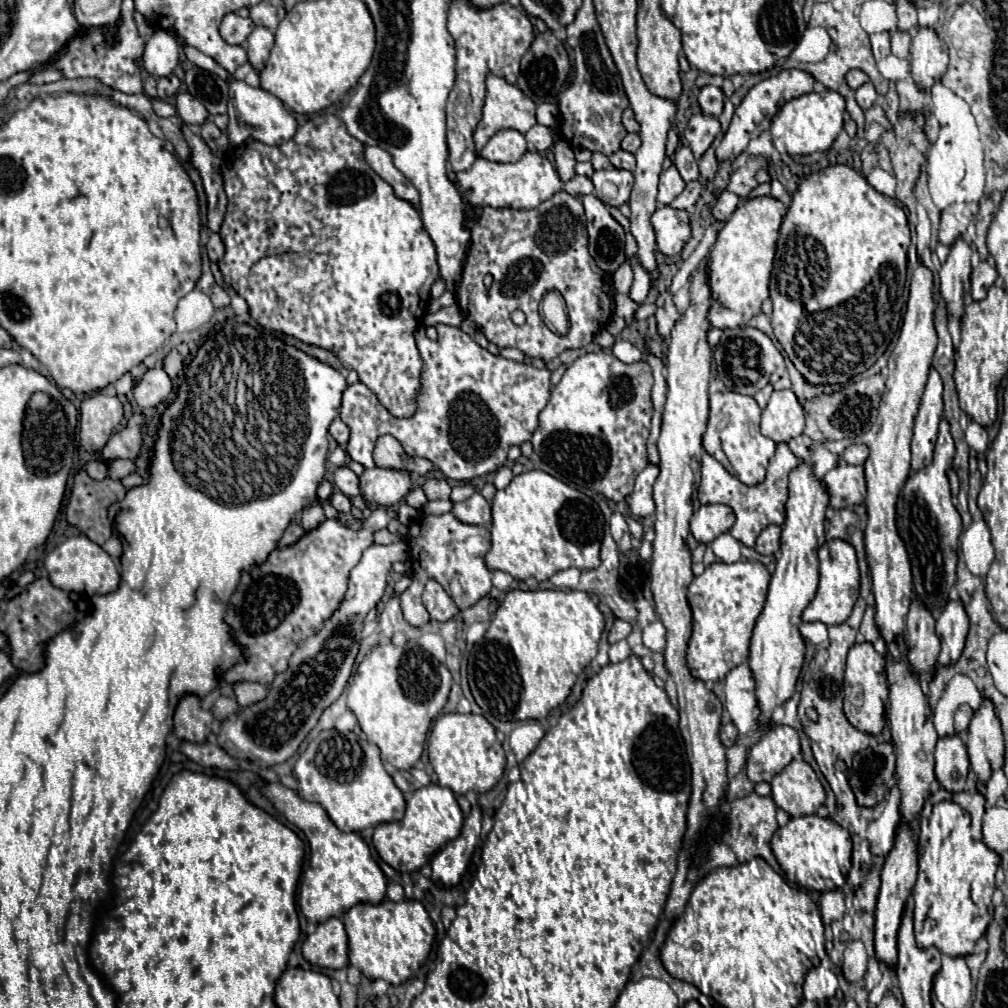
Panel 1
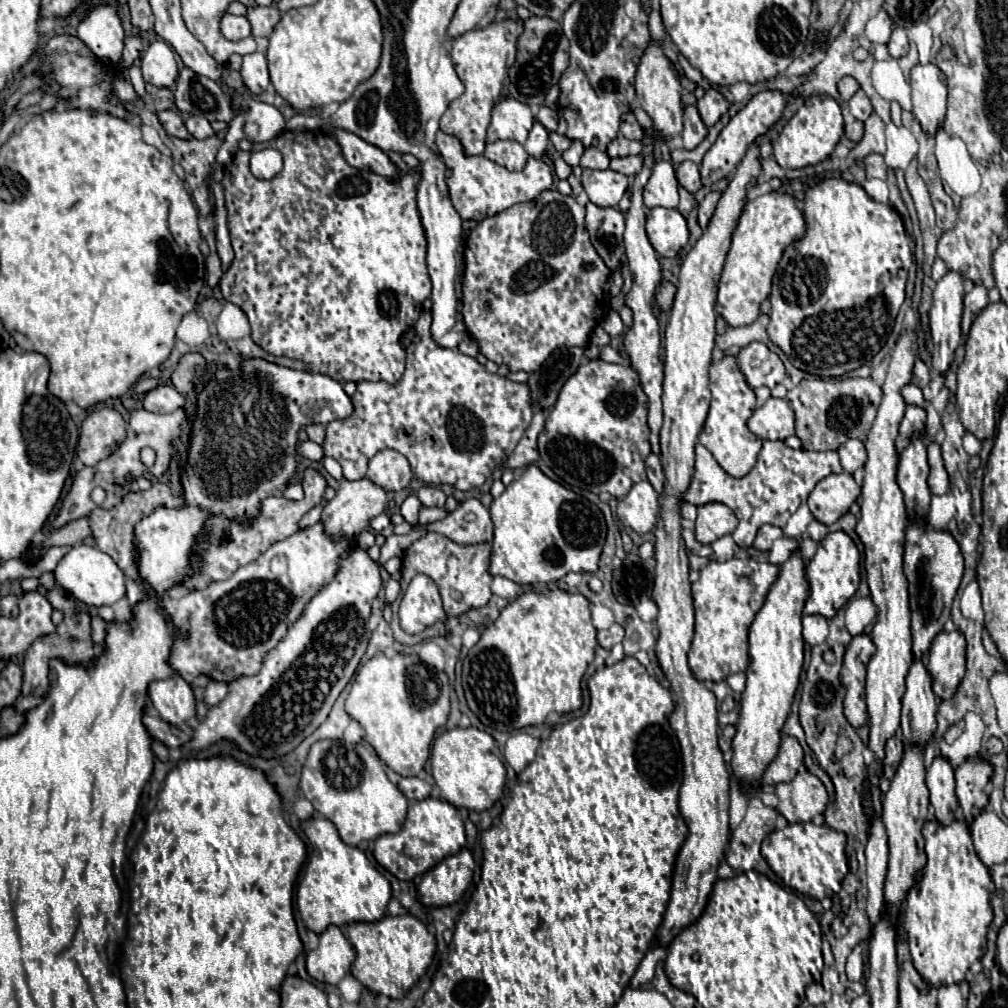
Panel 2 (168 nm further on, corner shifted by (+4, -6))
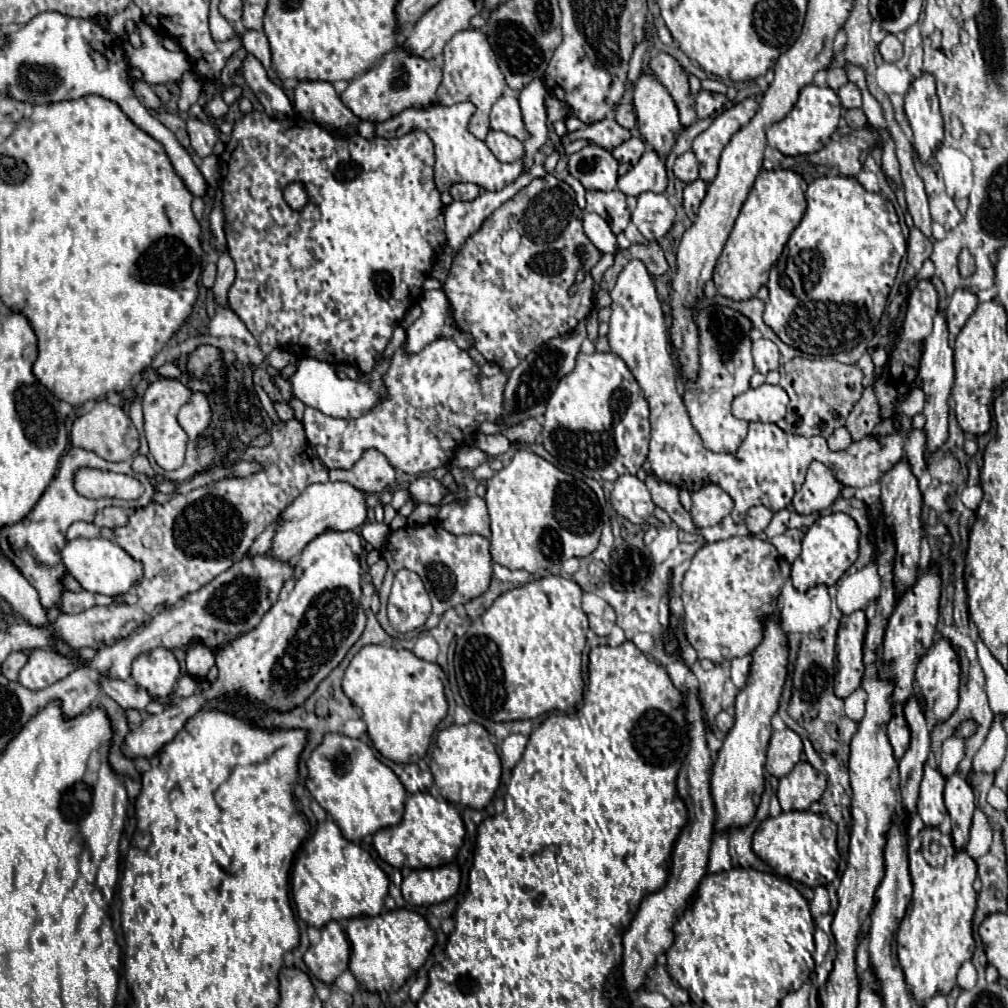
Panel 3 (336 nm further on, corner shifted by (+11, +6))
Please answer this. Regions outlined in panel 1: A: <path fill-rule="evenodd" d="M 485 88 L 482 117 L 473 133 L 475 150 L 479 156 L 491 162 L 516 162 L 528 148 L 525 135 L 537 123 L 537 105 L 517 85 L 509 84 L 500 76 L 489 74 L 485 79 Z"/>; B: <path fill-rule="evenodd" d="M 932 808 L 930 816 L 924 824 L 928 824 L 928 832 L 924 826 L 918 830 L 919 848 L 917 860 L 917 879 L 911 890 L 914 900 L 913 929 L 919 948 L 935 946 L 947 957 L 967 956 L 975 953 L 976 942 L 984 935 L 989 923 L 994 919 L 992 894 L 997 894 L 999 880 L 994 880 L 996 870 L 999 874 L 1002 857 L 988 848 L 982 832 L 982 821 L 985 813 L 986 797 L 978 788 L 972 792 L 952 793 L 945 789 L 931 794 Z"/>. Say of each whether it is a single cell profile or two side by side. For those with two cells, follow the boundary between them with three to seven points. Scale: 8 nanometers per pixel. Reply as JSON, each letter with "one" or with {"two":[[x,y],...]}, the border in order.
{"A":{"two":[[524,135],[517,129],[498,129],[479,152]]},"B":"one"}

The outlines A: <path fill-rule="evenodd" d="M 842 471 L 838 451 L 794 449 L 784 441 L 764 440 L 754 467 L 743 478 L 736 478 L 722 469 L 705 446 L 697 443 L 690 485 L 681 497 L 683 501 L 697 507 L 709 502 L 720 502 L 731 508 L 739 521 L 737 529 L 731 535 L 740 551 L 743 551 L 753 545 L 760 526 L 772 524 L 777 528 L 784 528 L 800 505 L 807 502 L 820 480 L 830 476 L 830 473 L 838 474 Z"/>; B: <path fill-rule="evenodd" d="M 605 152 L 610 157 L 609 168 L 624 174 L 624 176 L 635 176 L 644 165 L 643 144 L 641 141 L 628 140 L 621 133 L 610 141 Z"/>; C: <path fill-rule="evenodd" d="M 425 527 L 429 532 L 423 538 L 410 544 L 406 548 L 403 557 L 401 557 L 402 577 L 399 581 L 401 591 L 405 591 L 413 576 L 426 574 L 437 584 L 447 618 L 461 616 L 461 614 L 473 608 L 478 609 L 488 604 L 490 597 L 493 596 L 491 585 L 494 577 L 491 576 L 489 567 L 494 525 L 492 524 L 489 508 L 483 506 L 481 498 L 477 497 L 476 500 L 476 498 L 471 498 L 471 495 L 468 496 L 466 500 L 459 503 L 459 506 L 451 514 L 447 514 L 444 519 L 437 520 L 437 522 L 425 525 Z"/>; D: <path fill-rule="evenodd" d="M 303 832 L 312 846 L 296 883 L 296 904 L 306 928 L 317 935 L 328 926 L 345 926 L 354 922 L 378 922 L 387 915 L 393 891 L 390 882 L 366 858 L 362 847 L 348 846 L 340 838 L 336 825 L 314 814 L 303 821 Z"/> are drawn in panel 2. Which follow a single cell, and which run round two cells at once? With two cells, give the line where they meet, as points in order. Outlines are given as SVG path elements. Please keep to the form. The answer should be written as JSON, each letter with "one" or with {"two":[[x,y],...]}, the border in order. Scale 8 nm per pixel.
{"A":"one","B":{"two":[[640,154],[625,156],[610,158]]},"C":{"two":[[429,531],[441,533],[462,545],[481,541],[490,543]]},"D":"one"}

